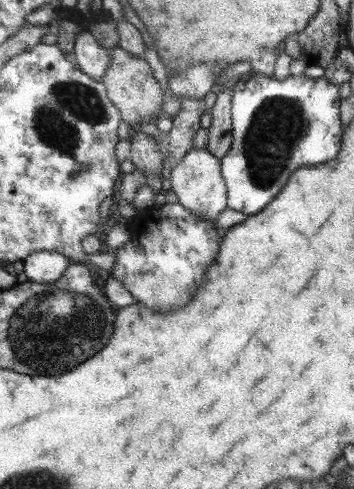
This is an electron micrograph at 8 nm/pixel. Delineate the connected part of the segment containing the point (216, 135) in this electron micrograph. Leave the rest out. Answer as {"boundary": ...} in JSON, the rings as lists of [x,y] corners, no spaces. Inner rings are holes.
{"boundary":[[[224,89],[216,98],[210,113],[212,123],[209,129],[207,149],[215,157],[223,159],[231,149],[232,133],[232,94],[233,91]]]}

